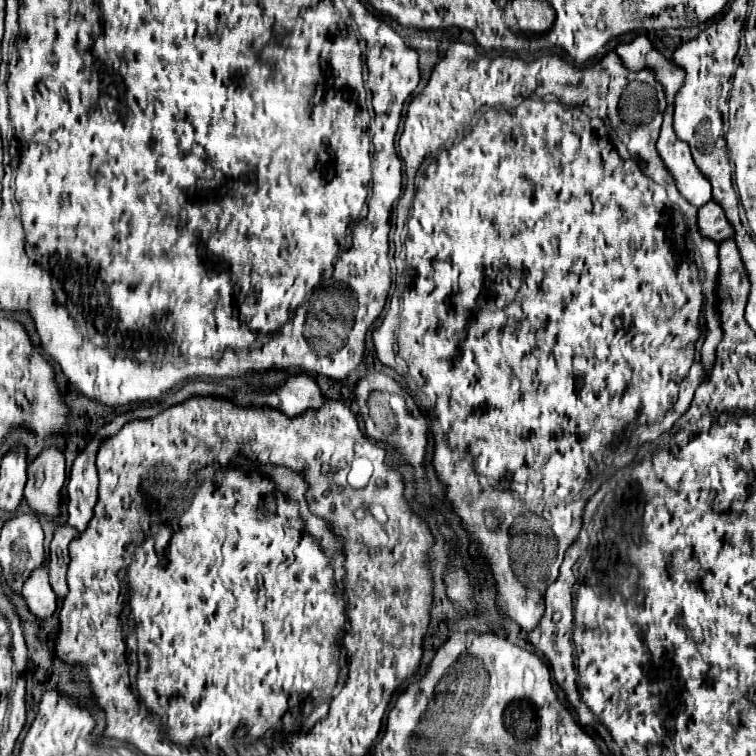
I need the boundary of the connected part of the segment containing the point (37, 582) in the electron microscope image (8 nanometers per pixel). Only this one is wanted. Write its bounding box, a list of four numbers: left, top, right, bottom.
[22,562,56,618]

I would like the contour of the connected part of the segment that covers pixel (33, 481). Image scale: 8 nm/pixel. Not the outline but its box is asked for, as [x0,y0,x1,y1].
[24,446,64,516]

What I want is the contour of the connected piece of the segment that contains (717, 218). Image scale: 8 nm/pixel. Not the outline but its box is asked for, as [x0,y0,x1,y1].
[698,200,734,242]

